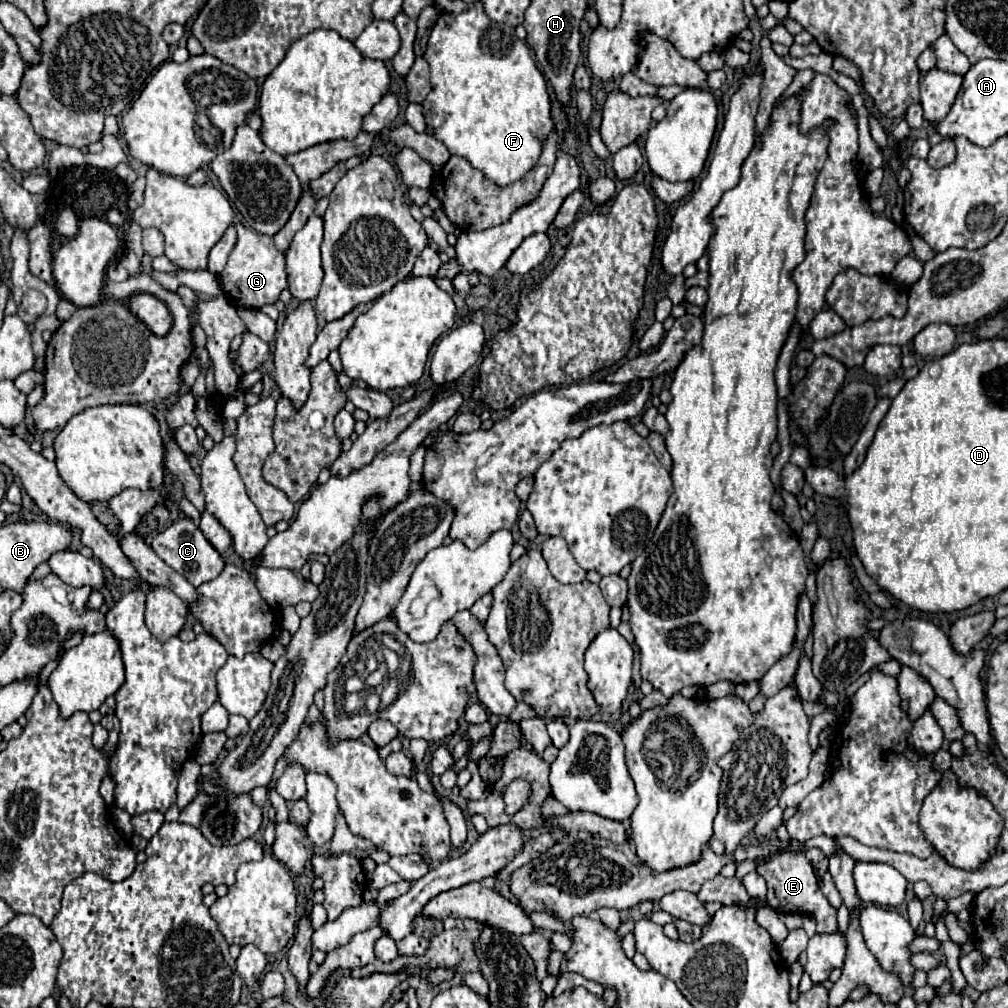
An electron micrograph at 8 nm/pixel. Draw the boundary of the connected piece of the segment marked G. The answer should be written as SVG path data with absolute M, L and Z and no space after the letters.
M236 224L236 230L238 230L238 242L228 256L226 268L218 276L222 290L230 296L230 300L236 306L260 308L264 304L274 304L282 288L288 288L284 254L274 246L274 240L270 236L248 230L242 224Z

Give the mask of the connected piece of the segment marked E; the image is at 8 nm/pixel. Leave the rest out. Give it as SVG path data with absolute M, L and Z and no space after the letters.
M778 854L762 864L758 864L756 872L766 878L768 896L766 902L776 912L782 914L812 914L816 918L816 932L836 932L836 910L828 904L826 896L818 888L818 876L814 874L812 864L804 858L804 854Z

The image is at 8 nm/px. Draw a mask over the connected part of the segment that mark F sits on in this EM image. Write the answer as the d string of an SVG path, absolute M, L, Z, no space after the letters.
M474 2L468 10L460 14L444 12L438 16L434 28L430 30L424 58L430 64L432 84L430 94L422 102L426 126L434 130L434 136L452 154L466 158L492 182L508 186L520 180L536 164L542 142L546 134L554 128L546 82L536 68L526 42L516 38L512 26L488 18L482 4Z

